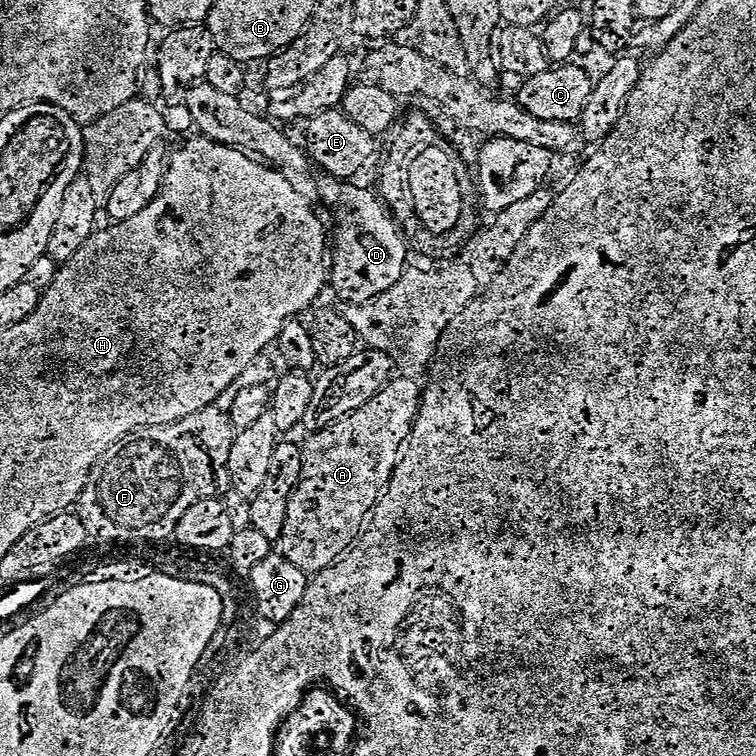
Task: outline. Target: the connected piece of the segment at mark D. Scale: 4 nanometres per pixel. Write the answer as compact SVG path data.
M324 178L320 184L320 196L336 211L334 247L330 252L330 284L331 287L336 287L337 294L341 296L339 299L350 304L365 304L380 294L386 294L386 290L390 290L390 286L402 278L409 263L410 248L396 221L384 207L384 201L375 191L367 192L366 189L359 188L356 182L341 182L335 178Z

